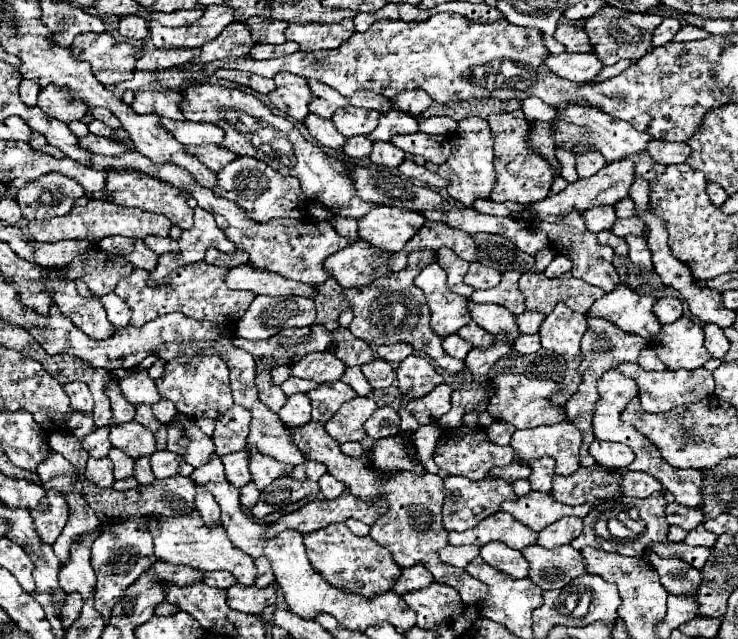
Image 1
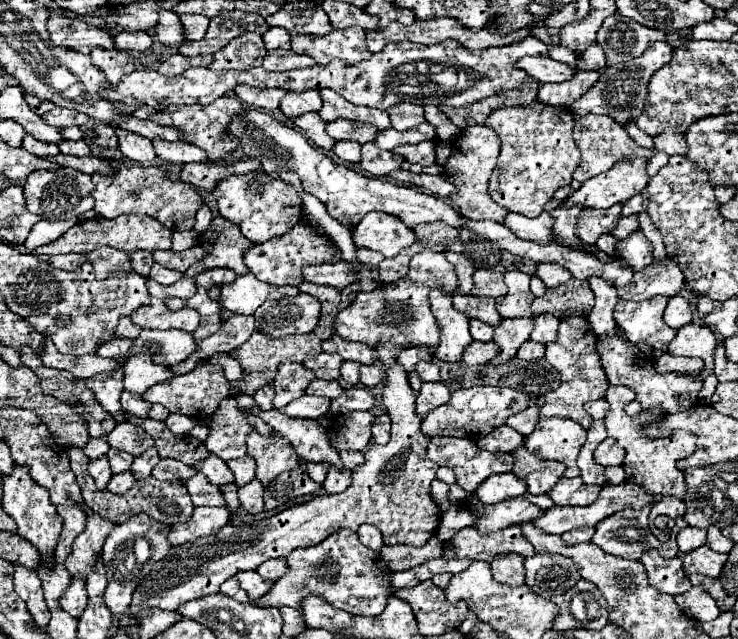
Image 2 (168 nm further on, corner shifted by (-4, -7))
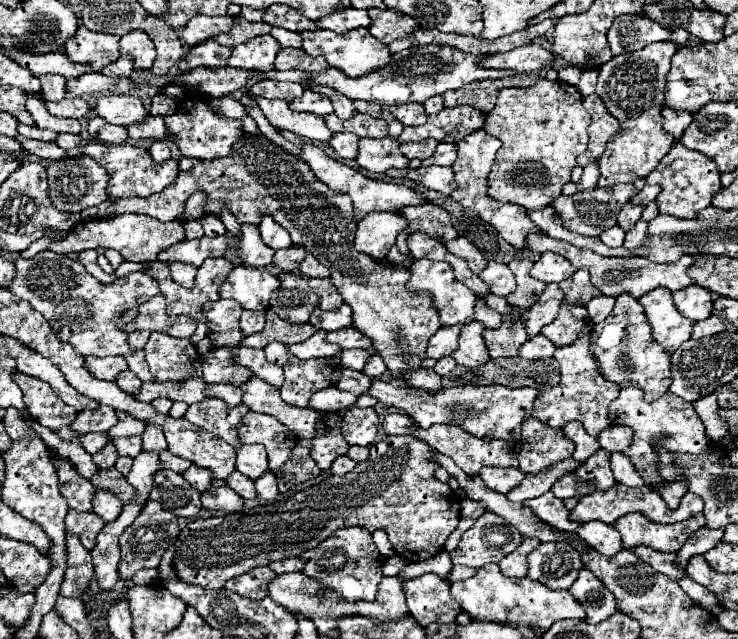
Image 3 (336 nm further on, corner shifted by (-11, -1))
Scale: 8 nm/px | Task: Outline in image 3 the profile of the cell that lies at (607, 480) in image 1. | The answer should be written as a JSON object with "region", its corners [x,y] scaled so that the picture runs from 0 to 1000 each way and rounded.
{"region":[[[770,739],[770,742],[764,742],[759,751],[753,751],[753,757],[748,761],[748,770],[751,770],[751,776],[756,776],[756,779],[786,779],[786,770],[783,770],[783,764],[786,764],[786,751],[780,751],[780,745],[778,745],[778,739]]]}

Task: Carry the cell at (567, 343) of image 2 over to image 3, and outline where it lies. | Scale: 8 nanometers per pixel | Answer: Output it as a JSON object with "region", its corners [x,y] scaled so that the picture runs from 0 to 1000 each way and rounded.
{"region":[[[786,523],[775,538],[753,545],[751,560],[759,570],[762,595],[753,607],[732,613],[726,620],[721,651],[748,670],[759,670],[775,657],[783,657],[791,664],[799,682],[810,682],[818,670],[824,670],[824,632],[837,620],[840,607],[813,585],[808,560],[799,551],[799,523]]]}

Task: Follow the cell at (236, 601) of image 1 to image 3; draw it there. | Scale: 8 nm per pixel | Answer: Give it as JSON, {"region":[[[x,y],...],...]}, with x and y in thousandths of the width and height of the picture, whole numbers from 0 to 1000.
{"region":[[[477,823],[477,826],[463,826],[461,833],[453,833],[450,839],[444,839],[444,845],[412,864],[409,876],[415,879],[409,898],[417,905],[425,905],[439,923],[453,926],[472,942],[488,942],[488,939],[507,942],[509,939],[512,914],[520,905],[518,898],[520,873],[504,851],[504,839],[496,826]]]}

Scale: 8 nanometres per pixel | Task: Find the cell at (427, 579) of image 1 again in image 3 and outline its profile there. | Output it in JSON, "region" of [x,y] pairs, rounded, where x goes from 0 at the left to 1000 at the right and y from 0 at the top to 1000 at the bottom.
{"region":[[[615,886],[607,898],[607,908],[610,911],[623,911],[623,908],[631,908],[637,901],[645,898],[645,889],[634,889],[634,886]]]}

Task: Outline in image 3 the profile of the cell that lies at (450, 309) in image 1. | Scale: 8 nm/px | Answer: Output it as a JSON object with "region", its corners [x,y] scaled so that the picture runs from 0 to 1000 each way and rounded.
{"region":[[[645,501],[626,510],[623,532],[621,532],[623,541],[612,554],[623,573],[640,576],[640,573],[650,573],[650,570],[661,567],[661,548],[653,532],[653,516],[656,516],[656,510],[648,507]]]}

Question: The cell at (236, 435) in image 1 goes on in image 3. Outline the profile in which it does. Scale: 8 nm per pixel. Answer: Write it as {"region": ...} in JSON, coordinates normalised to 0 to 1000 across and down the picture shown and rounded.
{"region":[[[287,623],[287,626],[276,626],[271,632],[260,632],[249,654],[255,660],[266,664],[268,670],[276,670],[276,673],[287,676],[290,682],[306,689],[314,701],[325,701],[328,692],[322,682],[322,670],[336,645],[339,645],[339,638],[331,632],[309,638],[309,632],[304,626]]]}

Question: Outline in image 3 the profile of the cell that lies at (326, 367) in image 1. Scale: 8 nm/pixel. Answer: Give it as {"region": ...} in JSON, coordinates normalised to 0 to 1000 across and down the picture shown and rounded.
{"region":[[[431,516],[425,526],[420,526],[417,532],[407,535],[407,538],[396,538],[390,541],[396,554],[401,554],[404,560],[450,560],[461,551],[461,545],[455,545],[455,538],[444,538],[439,532],[442,520]]]}

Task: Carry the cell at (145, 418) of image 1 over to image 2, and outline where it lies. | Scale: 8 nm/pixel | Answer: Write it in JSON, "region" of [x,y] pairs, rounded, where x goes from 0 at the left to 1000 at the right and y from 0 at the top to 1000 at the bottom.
{"region":[[[167,610],[161,629],[164,629],[164,635],[167,635],[169,645],[178,645],[178,648],[183,648],[183,651],[188,651],[188,654],[199,654],[199,645],[202,645],[202,638],[205,638],[202,629],[196,629],[196,626],[194,626],[191,620],[186,620],[186,617],[175,617],[172,610]]]}

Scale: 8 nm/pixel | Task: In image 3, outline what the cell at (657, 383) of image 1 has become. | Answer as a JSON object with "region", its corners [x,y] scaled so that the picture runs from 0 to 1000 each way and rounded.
{"region":[[[840,460],[827,498],[829,501],[810,504],[799,526],[799,548],[810,563],[816,588],[835,598],[840,607],[846,607],[846,601],[864,601],[878,629],[892,626],[911,601],[908,554],[900,551],[900,545],[883,529],[873,482],[854,460]]]}

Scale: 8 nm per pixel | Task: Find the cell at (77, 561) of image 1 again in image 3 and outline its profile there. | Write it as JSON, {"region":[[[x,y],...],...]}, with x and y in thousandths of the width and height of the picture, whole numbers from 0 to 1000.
{"region":[[[130,767],[127,773],[127,801],[146,820],[152,814],[157,814],[163,808],[163,798],[165,798],[165,789],[163,782],[157,782],[157,776],[152,776],[149,770],[141,770],[141,767]]]}

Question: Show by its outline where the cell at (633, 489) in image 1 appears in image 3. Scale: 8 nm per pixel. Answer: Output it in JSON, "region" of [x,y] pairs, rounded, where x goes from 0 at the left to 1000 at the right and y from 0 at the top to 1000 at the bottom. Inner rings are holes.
{"region":[[[832,757],[829,764],[824,767],[808,767],[797,776],[789,776],[780,789],[778,798],[772,798],[772,814],[775,817],[797,817],[797,814],[813,814],[813,817],[824,817],[829,820],[832,814],[837,814],[840,808],[851,804],[851,801],[870,801],[873,808],[878,808],[881,814],[886,817],[894,817],[894,820],[915,818],[924,814],[930,814],[944,803],[953,800],[954,786],[953,782],[938,770],[931,770],[925,776],[920,795],[915,800],[905,798],[905,792],[900,789],[900,782],[894,779],[892,770],[875,764],[875,761],[864,761],[864,764],[851,764],[846,757]],[[934,789],[934,790],[932,790]]]}

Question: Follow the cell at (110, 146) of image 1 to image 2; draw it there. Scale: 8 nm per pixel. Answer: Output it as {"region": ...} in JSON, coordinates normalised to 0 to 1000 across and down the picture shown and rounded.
{"region":[[[107,219],[107,222],[83,222],[80,235],[83,235],[83,241],[96,241],[96,244],[121,244],[123,241],[121,225],[115,219]]]}

